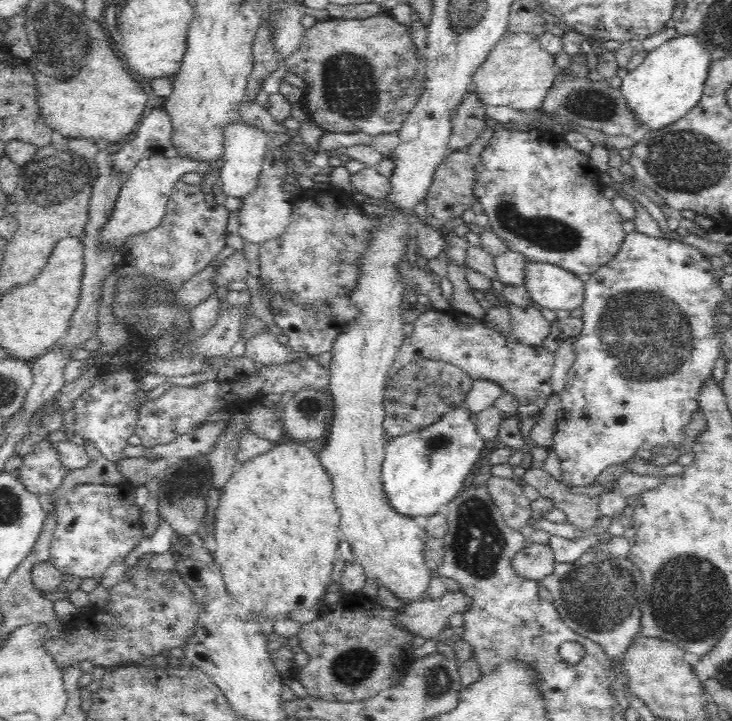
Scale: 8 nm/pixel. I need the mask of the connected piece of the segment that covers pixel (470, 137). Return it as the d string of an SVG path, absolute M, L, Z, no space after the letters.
M473 90L456 106L449 138L449 148L452 151L472 146L472 142L486 130L489 120L485 115L485 107Z

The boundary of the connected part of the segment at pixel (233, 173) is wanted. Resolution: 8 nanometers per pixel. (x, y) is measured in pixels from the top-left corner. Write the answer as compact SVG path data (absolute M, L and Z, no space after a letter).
M241 118L224 128L224 154L222 156L224 165L219 172L219 178L223 182L225 195L242 199L254 191L257 187L257 178L263 165L267 146L273 142L274 133L271 130L262 130L244 124Z

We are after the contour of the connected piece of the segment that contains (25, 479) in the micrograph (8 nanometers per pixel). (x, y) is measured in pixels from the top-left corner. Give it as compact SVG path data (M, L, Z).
M40 440L22 457L20 481L32 494L52 495L65 482L70 472L59 457L57 443Z

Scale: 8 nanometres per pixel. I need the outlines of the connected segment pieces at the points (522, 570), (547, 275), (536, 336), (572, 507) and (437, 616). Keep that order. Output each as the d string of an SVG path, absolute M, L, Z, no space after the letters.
M532 542L516 552L511 563L518 576L540 581L554 570L554 552L549 544Z
M527 260L524 286L532 300L543 308L554 311L581 308L584 285L584 281L564 268Z
M508 302L507 307L511 314L511 340L525 346L541 346L551 332L551 322L532 305L521 307Z
M530 467L522 480L526 485L536 488L540 496L553 500L555 508L567 514L568 524L582 531L594 528L603 517L598 509L599 499L570 492L567 486L555 480L544 469Z
M462 589L447 591L436 599L414 601L398 609L396 625L414 636L432 639L448 626L452 614L462 613L472 604L472 597Z

